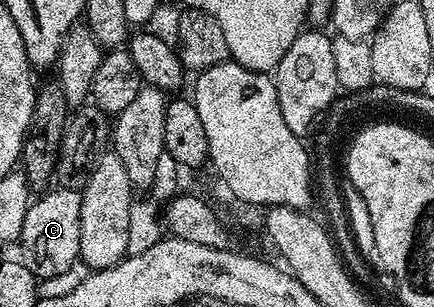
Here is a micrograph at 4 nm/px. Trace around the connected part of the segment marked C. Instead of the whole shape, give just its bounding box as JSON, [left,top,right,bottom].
[17,187,82,279]

